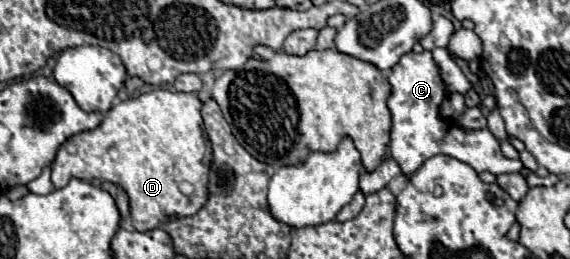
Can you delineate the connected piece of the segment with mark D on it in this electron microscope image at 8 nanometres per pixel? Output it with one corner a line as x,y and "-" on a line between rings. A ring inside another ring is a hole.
153,90
141,94
131,100
123,100
119,106
113,106
103,122
89,132
75,134
67,142
61,144
55,156
55,170
51,164
51,180
53,186
59,190
63,188
69,178
79,180
103,180
121,186
129,196
131,206
131,220
135,230
147,232
153,228
161,228
171,218
193,216
207,200
207,176
211,166
211,142
207,132
203,130
201,106
197,94
183,94
183,92
169,92
169,90
-
179,184
189,184
193,192
183,192

